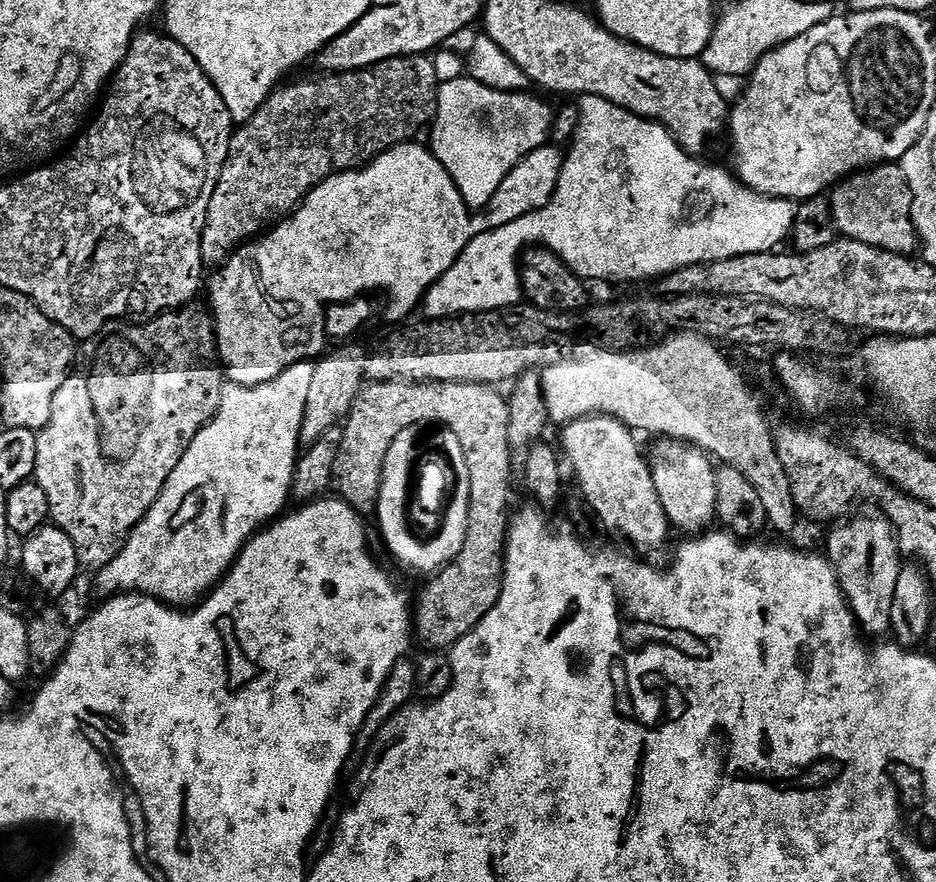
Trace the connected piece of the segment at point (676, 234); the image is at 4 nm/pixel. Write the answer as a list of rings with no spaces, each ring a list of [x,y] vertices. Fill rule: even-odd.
[[[581,96],[578,100],[580,109],[580,125],[576,131],[575,140],[571,141],[564,157],[562,174],[558,178],[558,186],[554,198],[542,210],[534,214],[526,214],[509,224],[501,224],[499,228],[481,232],[462,250],[462,254],[442,274],[442,278],[428,289],[427,296],[422,301],[422,312],[425,317],[442,320],[445,316],[459,316],[465,312],[489,312],[495,308],[511,308],[514,304],[521,303],[522,289],[520,287],[520,263],[522,253],[529,246],[539,246],[541,249],[552,252],[560,261],[585,282],[591,280],[652,280],[669,276],[686,266],[695,264],[712,264],[714,261],[729,260],[732,257],[740,257],[742,254],[764,253],[775,251],[787,237],[795,231],[797,214],[800,209],[799,201],[790,199],[778,199],[776,196],[762,195],[752,188],[741,184],[739,179],[728,169],[728,171],[714,166],[704,164],[695,155],[686,152],[675,138],[660,124],[635,116],[627,112],[622,106],[614,106],[614,102],[606,102],[606,98],[597,96]]]

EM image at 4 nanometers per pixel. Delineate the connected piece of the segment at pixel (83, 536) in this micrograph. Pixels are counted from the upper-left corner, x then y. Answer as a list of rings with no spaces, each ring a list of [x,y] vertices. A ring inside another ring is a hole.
[[[185,306],[162,316],[149,319],[147,322],[120,322],[109,327],[103,334],[83,341],[82,355],[69,375],[68,381],[58,390],[52,418],[38,436],[38,462],[36,463],[35,483],[46,490],[46,498],[50,498],[52,514],[51,523],[61,528],[76,543],[76,553],[85,569],[99,570],[112,564],[114,558],[128,544],[132,531],[140,525],[144,515],[154,506],[154,502],[162,494],[170,474],[178,466],[178,462],[186,454],[186,450],[194,442],[196,435],[216,416],[218,406],[222,406],[224,389],[226,387],[226,372],[222,367],[220,347],[216,344],[216,321],[207,307]]]

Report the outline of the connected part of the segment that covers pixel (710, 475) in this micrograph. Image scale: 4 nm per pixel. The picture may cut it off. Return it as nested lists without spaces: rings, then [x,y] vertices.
[[[664,438],[659,441],[656,448],[656,457],[651,457],[652,477],[654,486],[658,486],[658,498],[662,498],[662,506],[668,515],[668,523],[673,529],[681,528],[684,534],[703,534],[717,523],[718,515],[716,503],[718,502],[718,482],[716,481],[716,468],[714,460],[704,449],[696,447],[682,440]]]

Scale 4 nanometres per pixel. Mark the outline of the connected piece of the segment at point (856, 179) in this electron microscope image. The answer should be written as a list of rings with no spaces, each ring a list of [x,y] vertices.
[[[899,163],[877,164],[844,177],[831,189],[830,203],[836,231],[841,237],[866,242],[866,246],[878,246],[882,250],[890,250],[903,256],[912,256],[915,248],[917,251],[912,191]]]

